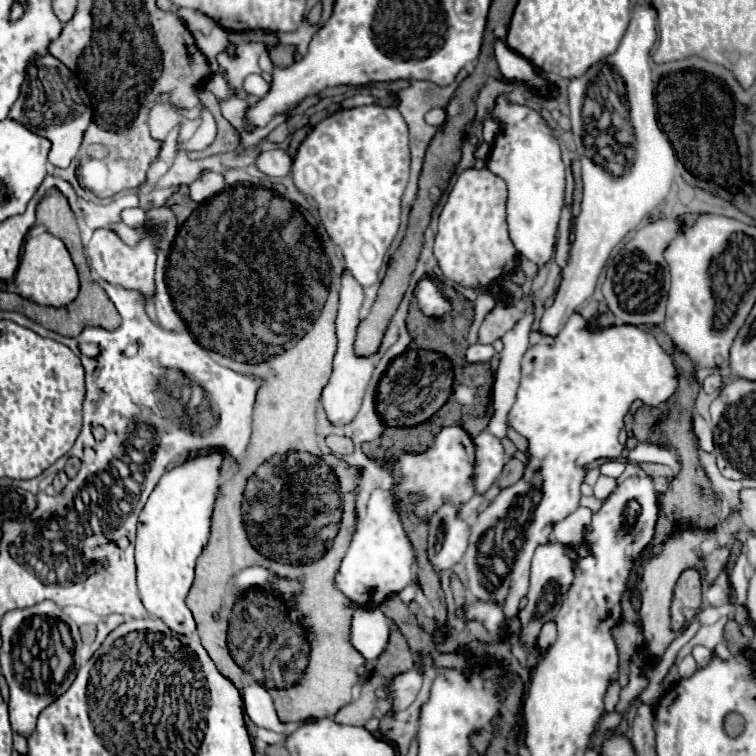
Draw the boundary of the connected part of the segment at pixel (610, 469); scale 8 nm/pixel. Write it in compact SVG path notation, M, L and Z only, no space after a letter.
M608 461L600 467L600 473L608 475L608 477L620 477L622 471L624 471L624 463L620 463L620 461Z

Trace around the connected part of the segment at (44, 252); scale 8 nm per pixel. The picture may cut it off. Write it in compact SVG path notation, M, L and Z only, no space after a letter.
M44 231L36 237L28 235L24 243L24 253L20 259L20 271L16 271L16 277L12 279L16 289L10 289L18 293L20 297L26 297L38 305L50 305L50 307L64 307L78 295L78 273L70 259L70 253L66 245L54 237L52 233Z

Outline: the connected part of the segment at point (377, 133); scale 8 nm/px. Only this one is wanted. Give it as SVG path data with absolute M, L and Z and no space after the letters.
M382 105L332 113L310 131L294 155L290 171L300 171L290 173L294 185L316 201L322 225L342 249L346 269L362 287L378 281L386 251L398 233L408 169L408 125L396 107Z

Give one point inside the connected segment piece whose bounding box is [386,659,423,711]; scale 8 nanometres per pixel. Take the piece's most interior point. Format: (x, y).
(406, 686)

